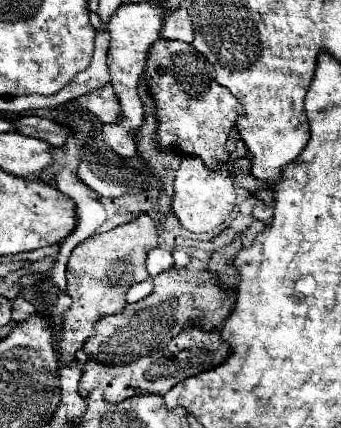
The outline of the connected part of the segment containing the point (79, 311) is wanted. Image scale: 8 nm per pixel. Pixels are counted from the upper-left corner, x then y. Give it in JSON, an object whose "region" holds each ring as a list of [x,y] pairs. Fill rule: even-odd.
{"region":[[[141,212],[135,220],[113,228],[107,234],[97,234],[77,244],[67,264],[67,292],[71,296],[71,308],[63,316],[63,340],[61,354],[67,362],[75,360],[75,352],[83,348],[85,340],[95,332],[93,326],[99,316],[119,312],[125,306],[127,290],[141,280],[149,278],[145,260],[151,248],[157,246],[157,224]]]}

